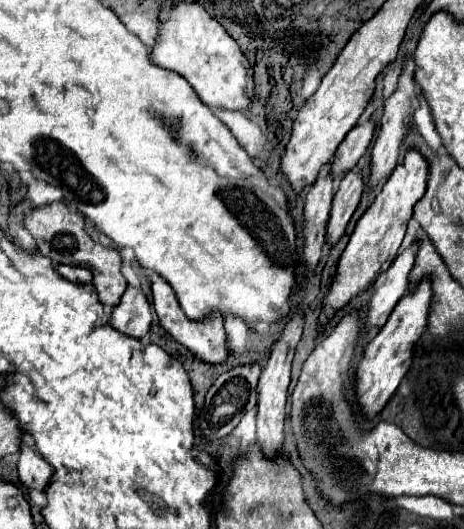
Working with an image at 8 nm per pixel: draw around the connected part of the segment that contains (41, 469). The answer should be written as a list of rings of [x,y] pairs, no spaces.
[[[21,445],[21,459],[17,463],[17,473],[25,487],[45,491],[51,483],[53,467],[45,459],[37,457],[37,453],[31,447]]]

